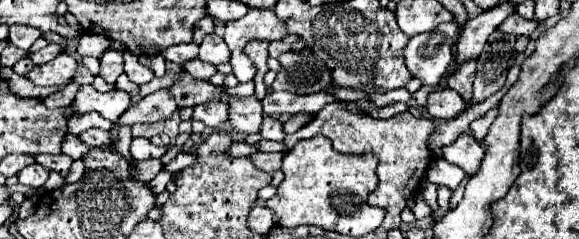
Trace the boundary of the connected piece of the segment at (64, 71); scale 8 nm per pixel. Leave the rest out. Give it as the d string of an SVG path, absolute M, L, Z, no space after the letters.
M61 53L61 55L57 55L57 59L53 59L53 61L45 63L45 65L33 67L27 73L27 79L33 85L41 85L41 87L61 85L61 83L67 83L69 79L73 79L75 71L77 71L75 59L71 55L67 55L67 53Z

